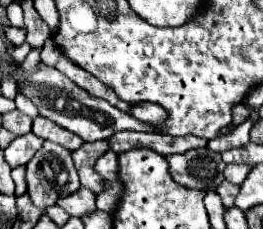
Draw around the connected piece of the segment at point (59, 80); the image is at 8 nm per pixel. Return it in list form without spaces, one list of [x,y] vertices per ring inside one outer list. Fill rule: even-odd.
[[[39,64],[39,68],[37,68],[35,74],[31,74],[27,80],[19,82],[17,90],[23,96],[27,96],[39,108],[39,114],[43,118],[49,118],[57,126],[61,126],[61,128],[77,134],[85,142],[95,142],[95,140],[111,138],[119,130],[159,133],[159,130],[155,126],[135,120],[133,116],[129,116],[127,112],[121,112],[119,108],[111,106],[103,98],[91,96],[89,92],[85,92],[77,84],[73,84],[65,74],[61,74],[53,66]]]

